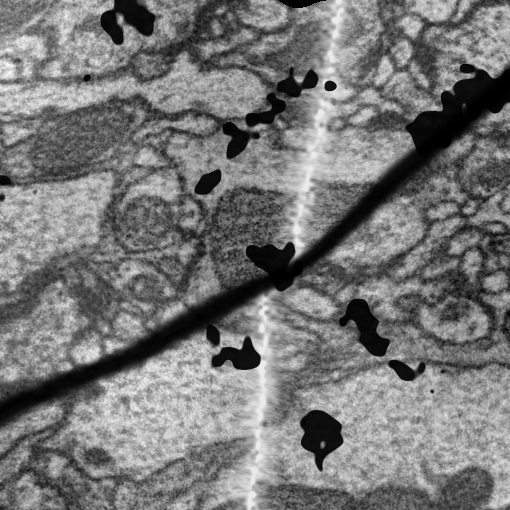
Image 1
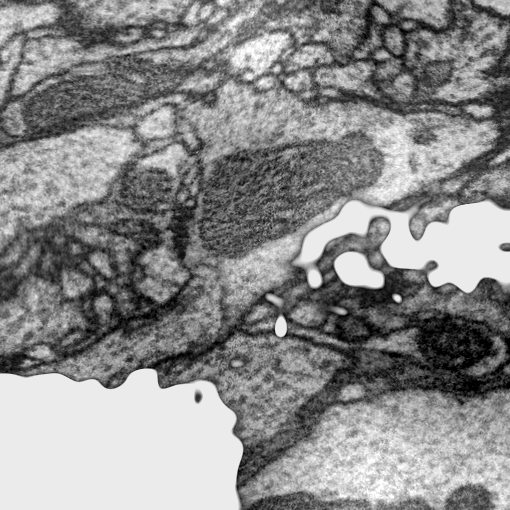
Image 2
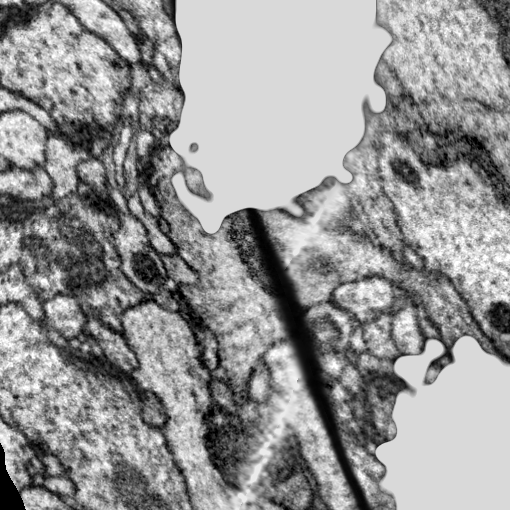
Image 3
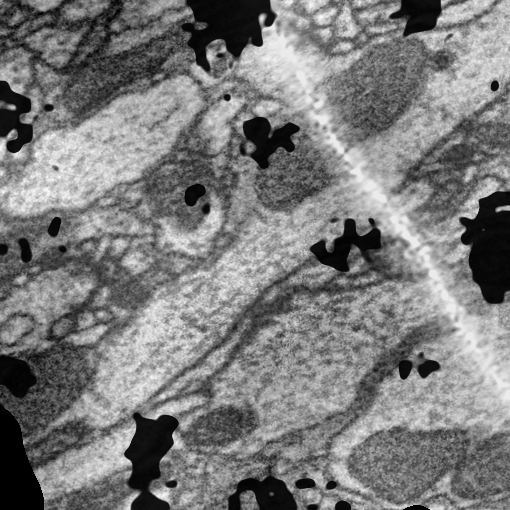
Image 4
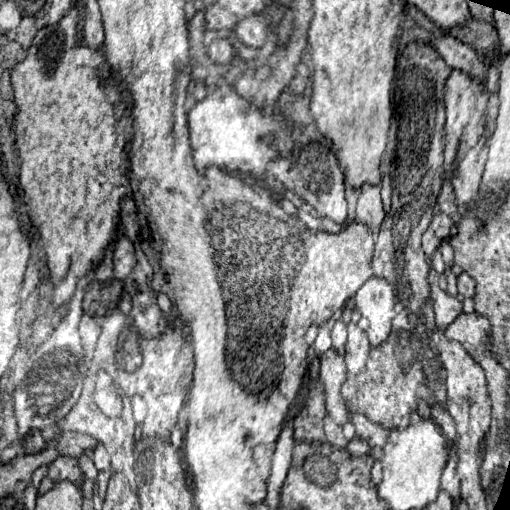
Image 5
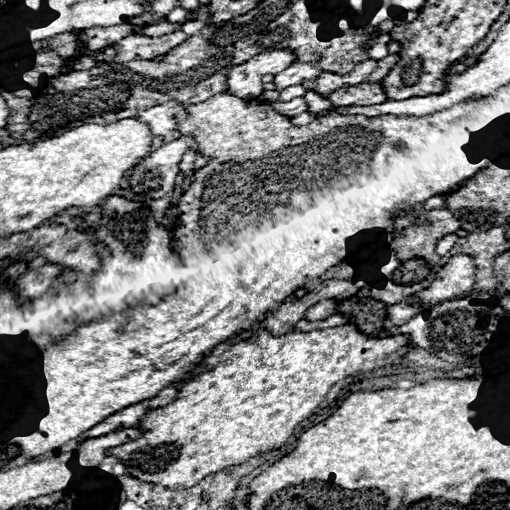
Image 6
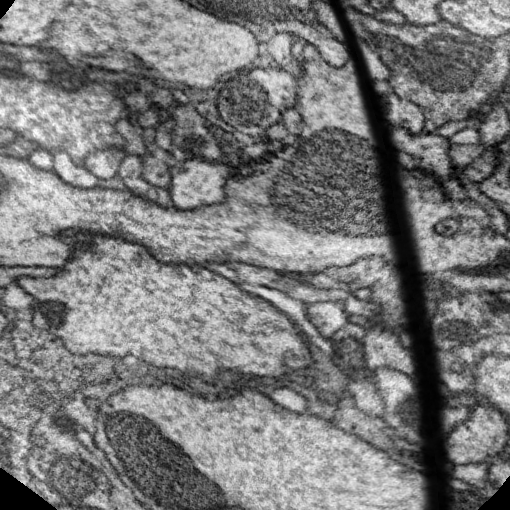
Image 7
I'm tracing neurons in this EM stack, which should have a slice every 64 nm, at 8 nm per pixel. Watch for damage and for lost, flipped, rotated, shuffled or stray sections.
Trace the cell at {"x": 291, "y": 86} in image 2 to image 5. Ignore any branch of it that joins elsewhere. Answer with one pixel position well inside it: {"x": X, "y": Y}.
{"x": 338, "y": 338}

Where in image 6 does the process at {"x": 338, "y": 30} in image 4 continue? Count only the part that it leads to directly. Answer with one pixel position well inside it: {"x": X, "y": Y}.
{"x": 315, "y": 104}

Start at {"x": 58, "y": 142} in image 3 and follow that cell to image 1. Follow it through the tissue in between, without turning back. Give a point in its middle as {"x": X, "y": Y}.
{"x": 412, "y": 27}

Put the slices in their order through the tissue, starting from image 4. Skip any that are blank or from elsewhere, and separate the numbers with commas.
4, 6, 5, 2, 7, 1, 3

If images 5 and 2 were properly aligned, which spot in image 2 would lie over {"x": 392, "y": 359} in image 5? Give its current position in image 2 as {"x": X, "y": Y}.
{"x": 304, "y": 15}

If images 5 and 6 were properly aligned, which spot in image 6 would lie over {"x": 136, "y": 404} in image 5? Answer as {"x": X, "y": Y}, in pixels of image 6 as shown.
{"x": 447, "y": 248}

